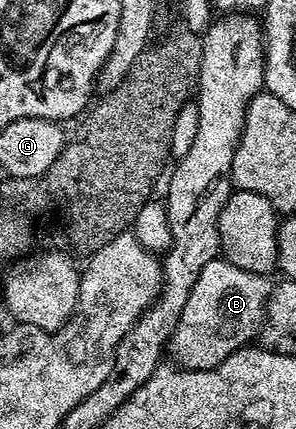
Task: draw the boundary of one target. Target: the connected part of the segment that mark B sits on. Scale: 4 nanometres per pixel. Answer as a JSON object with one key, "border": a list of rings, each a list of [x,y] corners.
{"border":[[[224,257],[207,261],[187,297],[187,305],[183,305],[177,328],[173,330],[172,362],[188,371],[211,369],[246,346],[252,340],[249,338],[262,330],[265,322],[265,308],[269,306],[269,294],[274,288],[269,281],[266,276],[239,269],[239,265]]]}

